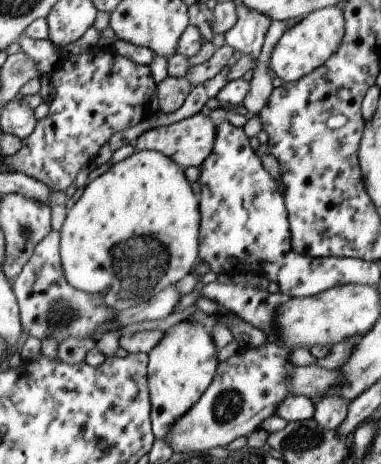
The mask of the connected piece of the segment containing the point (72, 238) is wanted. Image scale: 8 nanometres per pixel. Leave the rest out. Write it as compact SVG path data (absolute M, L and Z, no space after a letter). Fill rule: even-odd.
M148 149L134 151L129 157L112 163L107 171L83 187L78 201L66 210L64 223L62 223L59 232L59 257L66 282L83 293L98 294L102 297L102 303L114 312L122 312L124 309L144 303L150 297L154 297L156 293L160 293L162 289L175 285L176 282L191 272L191 268L198 261L200 211L198 211L198 202L194 199L190 184L184 176L184 168L178 167L174 161L170 161L168 157L164 157L158 151Z

